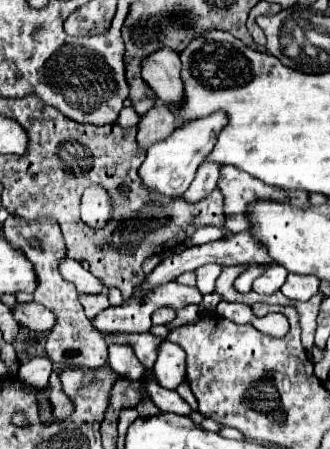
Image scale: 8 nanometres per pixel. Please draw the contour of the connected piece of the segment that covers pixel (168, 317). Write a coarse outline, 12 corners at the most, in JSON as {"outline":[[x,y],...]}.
{"outline":[[173,309],[153,313],[153,325],[167,325],[175,319]]}

